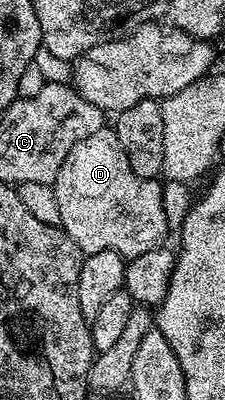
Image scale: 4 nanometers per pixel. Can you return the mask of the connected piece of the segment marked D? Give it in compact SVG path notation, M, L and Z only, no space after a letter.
M103 127L97 130L92 137L86 137L84 141L77 142L72 147L72 151L68 153L68 157L64 157L64 165L60 165L60 173L54 178L52 184L56 193L56 200L60 211L60 226L68 237L72 237L72 241L82 251L83 256L92 253L104 253L105 251L115 251L123 260L129 261L139 257L142 253L163 246L164 238L168 235L166 228L166 219L164 213L164 201L162 200L162 186L158 179L145 179L144 177L136 177L136 173L132 173L132 169L128 165L128 157L124 157L122 146L119 138L116 137L113 128Z

